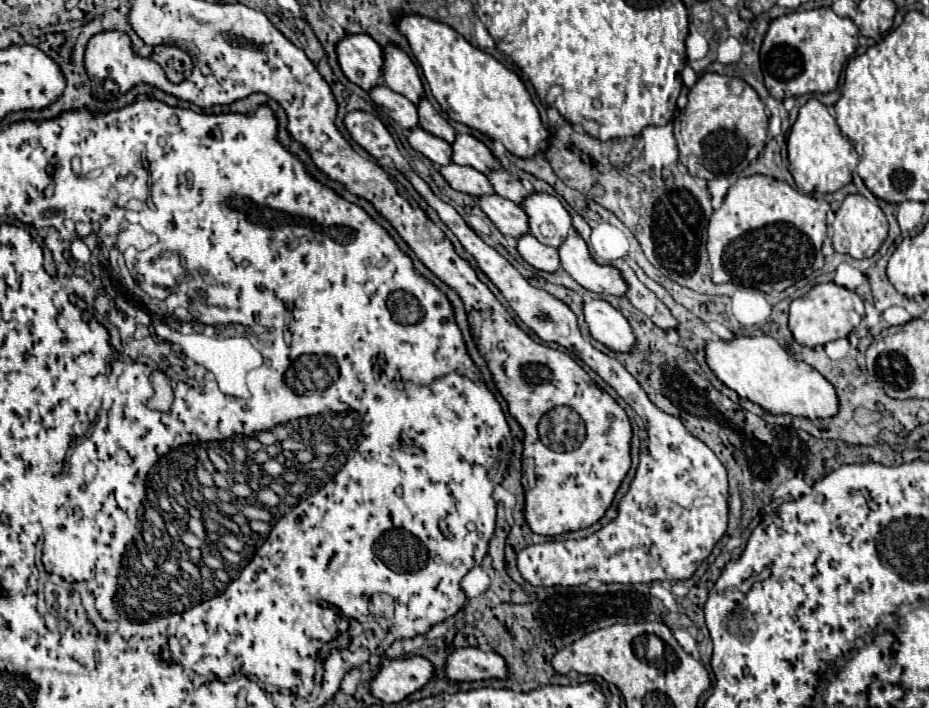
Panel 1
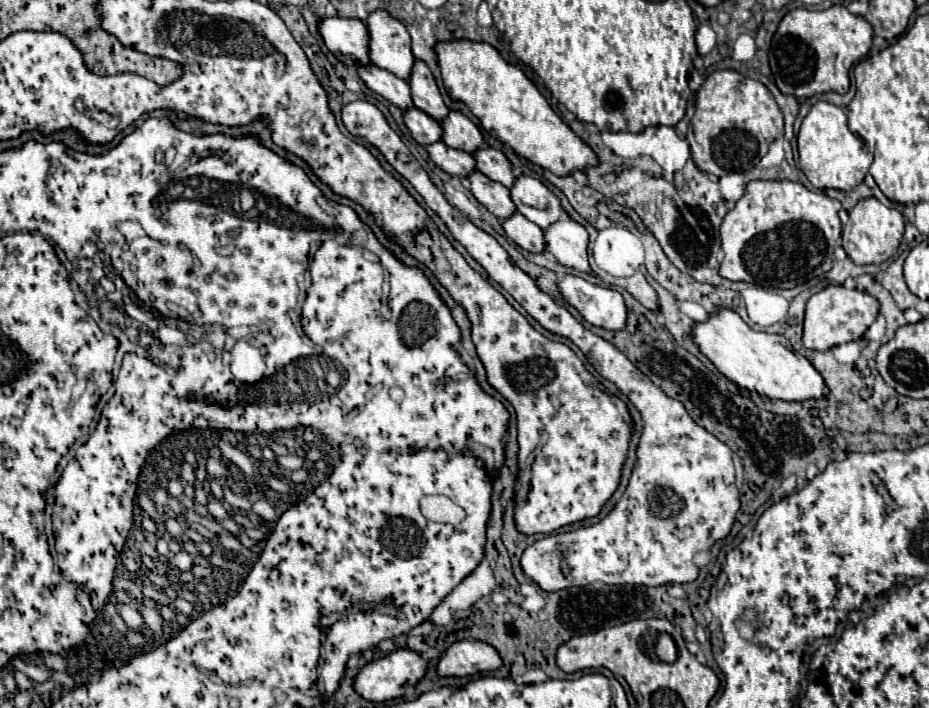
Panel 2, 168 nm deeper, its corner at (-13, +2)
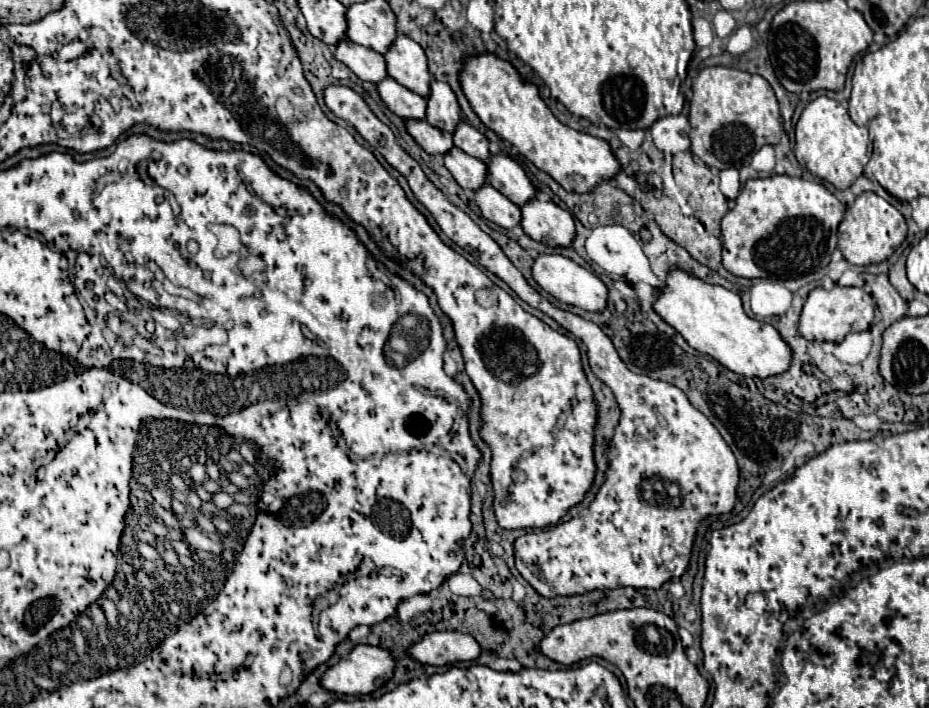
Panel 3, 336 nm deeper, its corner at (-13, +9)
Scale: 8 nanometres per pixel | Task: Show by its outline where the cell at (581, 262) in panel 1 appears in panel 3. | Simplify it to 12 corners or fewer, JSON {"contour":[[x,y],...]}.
{"contour":[[531,200],[521,228],[549,248],[569,248],[573,216],[555,202]]}

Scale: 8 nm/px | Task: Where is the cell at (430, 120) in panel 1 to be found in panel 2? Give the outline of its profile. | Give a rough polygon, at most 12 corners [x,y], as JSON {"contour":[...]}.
{"contour":[[415,59],[407,85],[417,109],[435,121],[447,117],[429,67]]}

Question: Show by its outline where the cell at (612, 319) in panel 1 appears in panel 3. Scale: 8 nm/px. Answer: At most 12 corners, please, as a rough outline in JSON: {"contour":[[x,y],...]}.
{"contour":[[539,254],[533,278],[587,312],[607,308],[607,286],[561,254]]}

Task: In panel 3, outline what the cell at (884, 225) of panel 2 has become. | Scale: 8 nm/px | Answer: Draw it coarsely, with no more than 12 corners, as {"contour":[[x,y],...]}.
{"contour":[[863,192],[839,224],[849,264],[887,260],[907,236],[903,214]]}

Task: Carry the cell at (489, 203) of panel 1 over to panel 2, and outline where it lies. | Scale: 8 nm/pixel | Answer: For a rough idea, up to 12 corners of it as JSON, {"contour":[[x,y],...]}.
{"contour":[[479,171],[467,175],[469,191],[489,213],[507,219],[515,205],[507,187]]}

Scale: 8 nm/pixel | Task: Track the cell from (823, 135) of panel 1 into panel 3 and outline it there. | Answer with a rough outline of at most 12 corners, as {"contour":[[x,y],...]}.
{"contour":[[827,96],[795,126],[801,166],[849,188],[869,162],[869,134]]}

